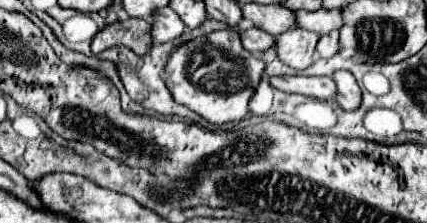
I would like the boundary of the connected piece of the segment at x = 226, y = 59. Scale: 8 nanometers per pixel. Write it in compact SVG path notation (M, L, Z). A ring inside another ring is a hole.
M229 28L195 38L171 52L165 72L169 76L167 88L171 88L175 102L197 112L211 124L225 124L247 116L249 100L263 78L265 62L247 52L239 34Z

